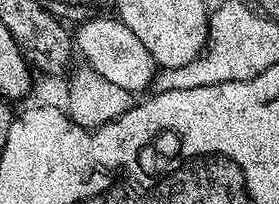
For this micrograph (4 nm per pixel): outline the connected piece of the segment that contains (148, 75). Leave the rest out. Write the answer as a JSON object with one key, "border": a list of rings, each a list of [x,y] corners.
{"border":[[[87,16],[84,21],[77,26],[77,31],[73,34],[73,44],[77,52],[82,52],[82,57],[89,68],[94,69],[98,75],[104,75],[111,83],[117,83],[124,87],[131,95],[138,95],[141,89],[148,89],[153,82],[156,66],[152,55],[148,55],[148,47],[128,31],[124,22],[119,21],[117,16],[93,17]]]}

